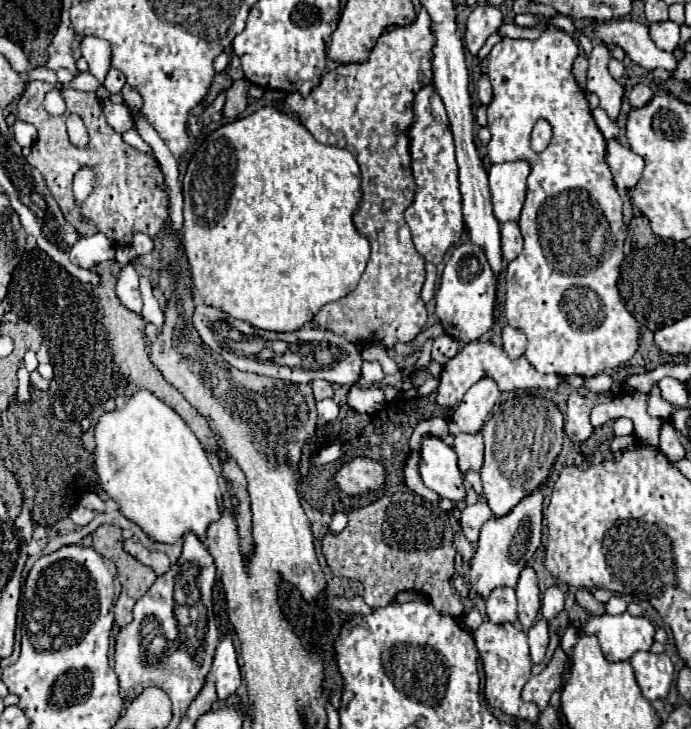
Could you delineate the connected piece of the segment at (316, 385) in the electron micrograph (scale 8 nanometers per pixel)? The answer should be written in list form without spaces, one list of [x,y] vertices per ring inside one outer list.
[[[317,379],[317,381],[311,383],[311,387],[313,387],[313,393],[315,393],[315,399],[317,399],[317,401],[321,401],[321,399],[325,399],[325,397],[333,397],[333,387],[331,387],[329,381]]]

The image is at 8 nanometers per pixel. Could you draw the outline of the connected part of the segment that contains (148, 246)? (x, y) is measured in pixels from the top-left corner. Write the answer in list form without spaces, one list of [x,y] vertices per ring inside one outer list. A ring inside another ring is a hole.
[[[135,233],[135,235],[133,235],[133,243],[131,243],[131,247],[137,251],[137,255],[145,255],[145,253],[151,253],[151,251],[153,251],[155,243],[153,243],[153,239],[151,239],[149,235]]]

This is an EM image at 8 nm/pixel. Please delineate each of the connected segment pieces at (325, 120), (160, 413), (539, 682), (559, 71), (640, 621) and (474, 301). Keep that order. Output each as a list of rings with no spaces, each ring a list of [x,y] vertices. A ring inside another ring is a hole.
[[[421,9],[413,25],[383,33],[367,61],[339,65],[325,73],[307,97],[291,93],[285,99],[319,143],[345,147],[361,167],[363,203],[355,215],[355,227],[371,243],[369,265],[353,293],[327,303],[313,319],[319,327],[347,341],[379,341],[391,349],[395,343],[413,341],[427,321],[427,309],[419,297],[425,281],[425,261],[413,245],[403,211],[413,201],[407,129],[413,121],[413,97],[433,77],[431,47],[429,15]]]
[[[149,391],[135,393],[123,409],[105,413],[95,427],[95,469],[103,491],[151,541],[177,543],[187,531],[205,541],[205,531],[223,511],[221,483],[195,433]]]
[[[557,647],[555,655],[547,663],[547,667],[537,677],[531,677],[525,683],[525,687],[521,691],[521,699],[525,703],[535,703],[539,707],[539,711],[543,711],[549,705],[549,699],[551,699],[553,691],[561,689],[561,685],[563,685],[563,671],[569,665],[571,665],[571,657],[567,657],[563,653],[563,649]]]
[[[549,25],[543,29],[541,37],[539,39],[511,39],[511,37],[503,37],[489,53],[489,79],[491,79],[491,85],[493,85],[493,101],[489,103],[487,107],[487,127],[491,131],[491,141],[487,143],[487,155],[489,155],[489,161],[491,163],[505,163],[505,161],[527,161],[531,165],[531,173],[529,173],[529,179],[527,179],[527,199],[525,199],[525,205],[523,205],[523,211],[521,211],[521,217],[519,217],[519,227],[521,227],[521,235],[523,235],[523,253],[511,261],[507,265],[507,295],[505,295],[505,319],[507,323],[513,327],[513,329],[521,329],[527,337],[527,351],[525,351],[525,357],[527,361],[539,371],[539,373],[557,373],[557,375],[581,375],[581,377],[593,377],[593,375],[599,375],[607,369],[615,369],[615,367],[621,367],[625,365],[637,351],[637,341],[639,341],[639,325],[635,321],[635,317],[625,309],[623,301],[621,301],[621,295],[619,295],[619,289],[617,289],[617,281],[619,281],[619,267],[623,263],[623,245],[625,245],[625,239],[627,239],[627,227],[623,223],[623,213],[621,213],[621,207],[623,207],[623,199],[619,197],[615,185],[613,185],[613,177],[609,173],[609,165],[605,161],[605,137],[601,135],[601,131],[597,129],[595,121],[593,121],[593,115],[591,115],[591,107],[589,107],[589,101],[585,97],[585,93],[581,91],[581,87],[577,85],[575,77],[573,77],[573,61],[575,57],[579,55],[579,47],[575,43],[575,39]],[[537,119],[547,119],[553,127],[553,137],[551,137],[551,143],[547,145],[545,151],[541,153],[535,153],[529,145],[529,135],[531,135],[531,129],[533,125],[537,123]]]
[[[625,611],[621,615],[591,615],[583,633],[599,639],[607,661],[625,661],[637,651],[651,649],[655,627],[647,617],[633,617]]]
[[[471,241],[457,245],[443,269],[441,285],[435,295],[437,307],[435,313],[441,319],[445,333],[461,343],[477,341],[483,333],[493,327],[493,301],[495,301],[495,281],[489,263],[485,261],[485,253],[477,249]]]

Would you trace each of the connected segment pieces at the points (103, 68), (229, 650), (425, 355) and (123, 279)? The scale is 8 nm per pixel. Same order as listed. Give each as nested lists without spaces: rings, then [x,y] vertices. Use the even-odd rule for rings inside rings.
[[[83,39],[81,53],[89,63],[89,73],[103,81],[111,69],[111,45],[105,39]]]
[[[223,639],[219,643],[215,659],[213,659],[211,673],[215,677],[217,695],[219,695],[221,701],[231,697],[237,691],[237,687],[241,685],[241,673],[239,673],[239,665],[237,665],[237,653],[235,653],[235,647],[233,647],[231,639]]]
[[[429,339],[426,341],[426,343],[423,345],[421,349],[421,354],[417,362],[415,363],[416,370],[421,370],[422,368],[426,367],[432,357],[431,357],[431,349],[432,349],[433,339]]]
[[[129,263],[123,267],[119,281],[117,281],[117,297],[121,299],[121,303],[135,313],[141,313],[143,301],[141,301],[141,293],[139,293],[139,275],[135,271],[135,267]]]

